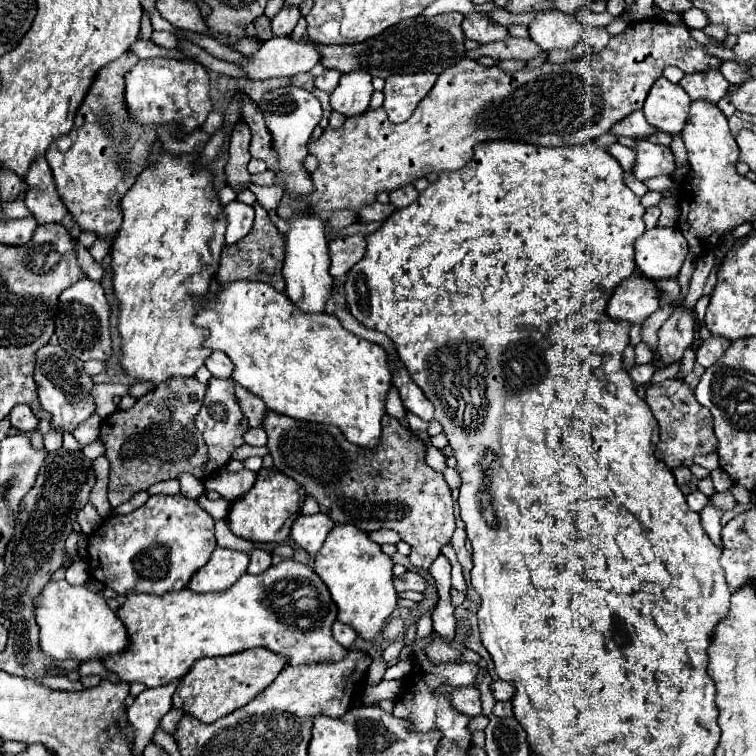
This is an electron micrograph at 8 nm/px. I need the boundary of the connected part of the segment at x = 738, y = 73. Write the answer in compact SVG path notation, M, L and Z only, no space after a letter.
M723 62L721 64L721 74L725 76L725 80L733 86L741 86L749 80L749 68L737 64L737 62Z

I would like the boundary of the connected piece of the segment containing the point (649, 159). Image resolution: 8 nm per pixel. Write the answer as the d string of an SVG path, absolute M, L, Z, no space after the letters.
M635 138L635 164L631 174L635 180L645 182L655 176L669 176L675 170L675 158L669 146L655 144L649 138Z

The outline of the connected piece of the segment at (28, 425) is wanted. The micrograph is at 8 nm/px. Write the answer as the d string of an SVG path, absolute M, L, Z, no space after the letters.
M15 406L15 408L11 410L9 422L11 422L11 426L13 426L15 430L19 430L19 432L23 432L23 434L33 432L33 430L37 428L37 424L39 424L39 420L33 416L33 412L31 412L29 406Z

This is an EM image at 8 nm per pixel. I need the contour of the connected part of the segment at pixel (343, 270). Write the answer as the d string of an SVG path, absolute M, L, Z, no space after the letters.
M355 234L343 240L331 240L329 254L331 254L331 266L329 266L331 276L343 282L351 266L357 264L365 254L365 236Z

